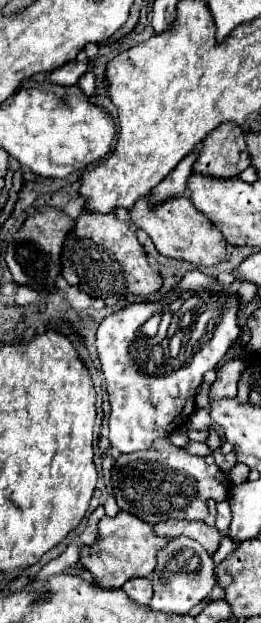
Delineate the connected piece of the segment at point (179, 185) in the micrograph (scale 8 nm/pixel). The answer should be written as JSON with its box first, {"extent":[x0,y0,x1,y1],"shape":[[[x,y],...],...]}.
{"extent":[151,148,197,204],"shape":[[[195,148],[191,154],[187,154],[187,158],[183,158],[179,164],[177,164],[177,170],[173,170],[173,174],[169,174],[169,178],[165,178],[165,182],[157,184],[153,190],[151,190],[151,200],[157,204],[157,202],[163,202],[167,198],[173,198],[173,196],[183,196],[185,192],[185,184],[187,184],[187,176],[193,172],[193,158],[197,158],[197,150]]]}

